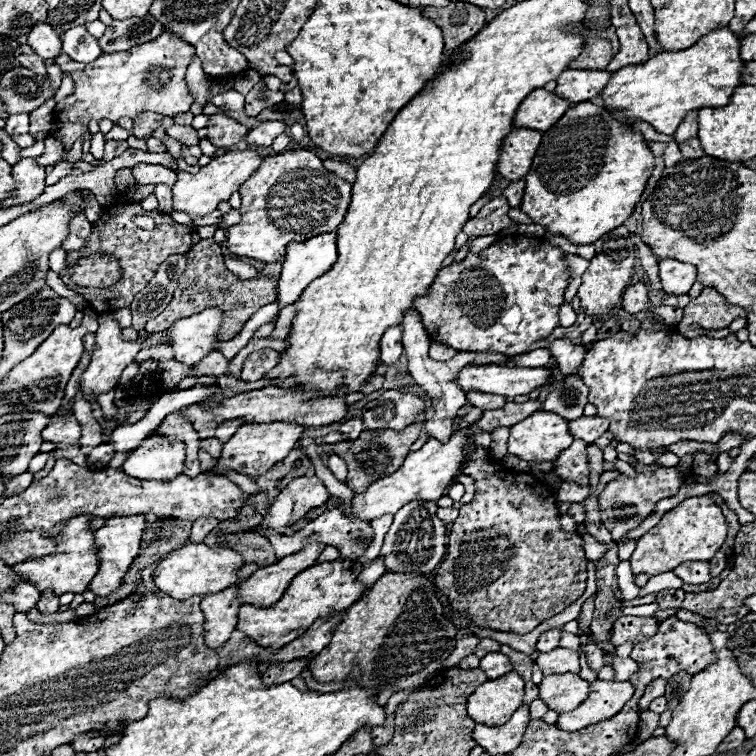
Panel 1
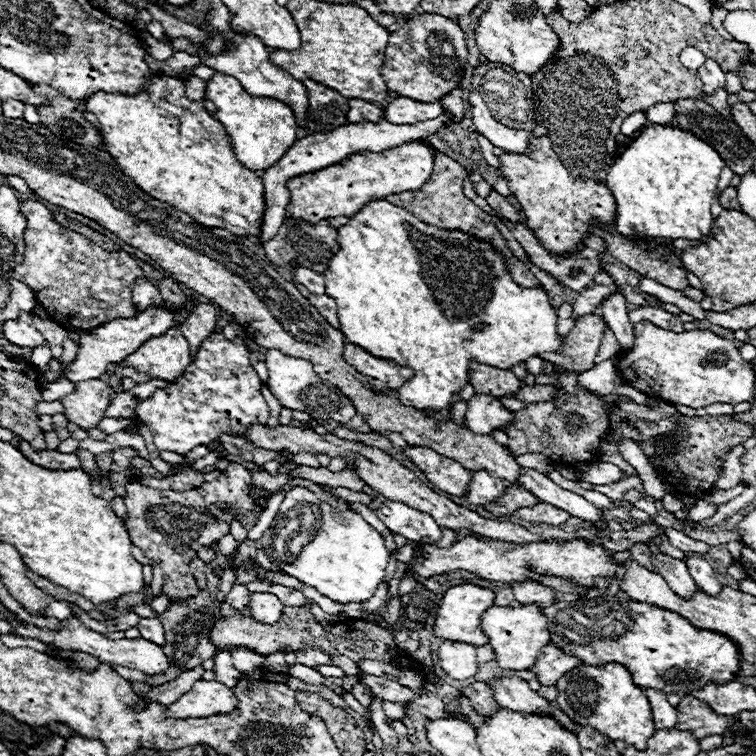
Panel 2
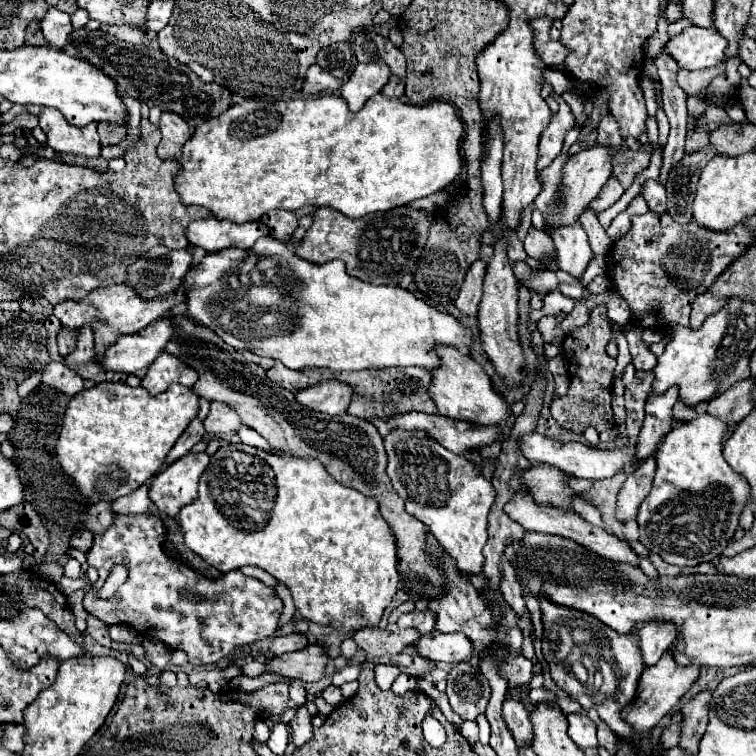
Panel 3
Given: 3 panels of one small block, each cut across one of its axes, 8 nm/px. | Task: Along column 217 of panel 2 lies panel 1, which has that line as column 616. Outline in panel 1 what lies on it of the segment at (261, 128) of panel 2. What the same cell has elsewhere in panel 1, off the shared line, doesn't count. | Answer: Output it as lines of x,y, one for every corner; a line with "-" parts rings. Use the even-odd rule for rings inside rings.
728,28
712,30
702,36
694,46
678,52
662,52
652,56
646,64
624,66
614,72
608,86
594,102
604,104
616,120
632,124
630,120
644,120
656,128
656,132
672,136
678,122
688,112
698,108
722,108
730,102
734,90
742,84
744,62
740,58
740,38

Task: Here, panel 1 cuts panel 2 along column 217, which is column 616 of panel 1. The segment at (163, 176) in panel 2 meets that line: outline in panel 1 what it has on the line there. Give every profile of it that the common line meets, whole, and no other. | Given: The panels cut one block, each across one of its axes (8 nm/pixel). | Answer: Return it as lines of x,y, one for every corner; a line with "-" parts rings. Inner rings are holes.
590,100
578,102
544,132
532,170
524,178
526,194
520,208
534,220
534,224
544,226
552,234
566,236
572,244
594,244
598,238
622,226
630,218
634,206
640,202
648,178
652,176
652,170
654,154
640,132
614,120
614,116
600,104

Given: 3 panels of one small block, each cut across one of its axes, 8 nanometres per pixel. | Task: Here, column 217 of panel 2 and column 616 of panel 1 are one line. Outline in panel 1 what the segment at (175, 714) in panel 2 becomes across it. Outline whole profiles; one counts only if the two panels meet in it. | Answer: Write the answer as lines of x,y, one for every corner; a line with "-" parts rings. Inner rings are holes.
594,680
588,698
572,712
560,714
556,726
562,730
582,730
584,726
604,722
618,714
622,706
632,698
634,686
626,682
610,682
610,680

